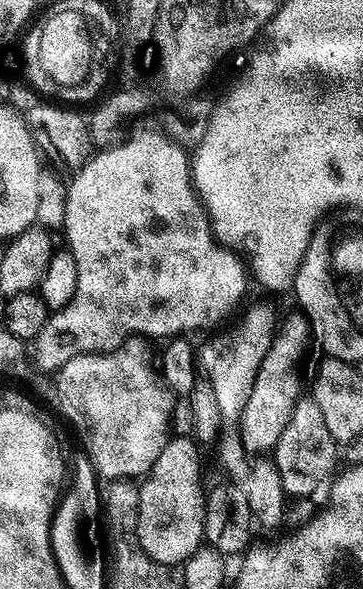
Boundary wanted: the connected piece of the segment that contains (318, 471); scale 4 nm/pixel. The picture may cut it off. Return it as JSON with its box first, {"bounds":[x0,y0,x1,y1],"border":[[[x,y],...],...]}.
{"bounds":[273,397,337,499],"border":[[[300,397],[293,408],[293,416],[289,416],[289,424],[285,424],[285,432],[281,432],[281,440],[277,440],[273,451],[273,461],[285,492],[292,499],[314,495],[314,490],[327,477],[332,477],[331,469],[335,466],[335,458],[337,462],[337,443],[333,436],[329,436],[329,427],[325,424],[321,408],[317,408],[311,397]]]}

